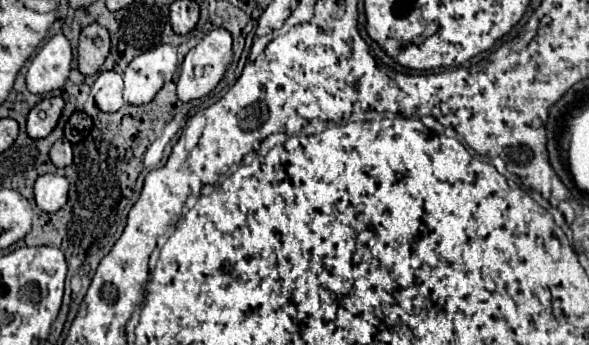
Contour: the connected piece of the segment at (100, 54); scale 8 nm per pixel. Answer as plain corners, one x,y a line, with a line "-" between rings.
100,24
82,28
78,44
78,70
82,74
96,74
110,52
108,30

